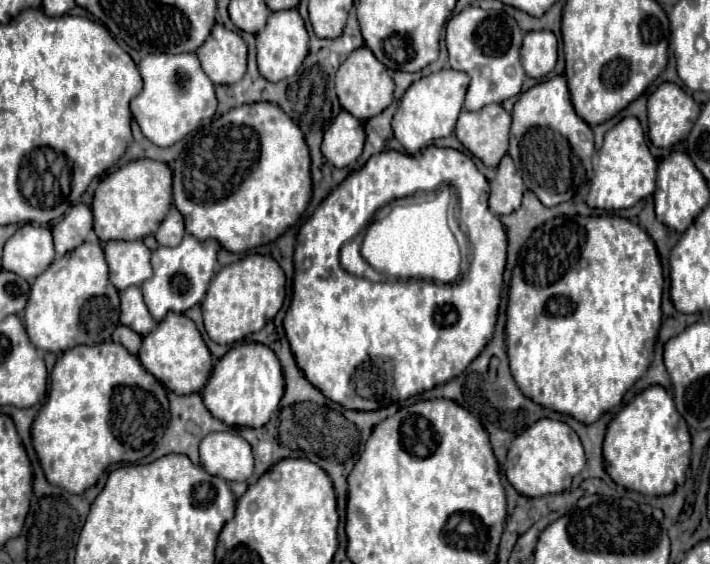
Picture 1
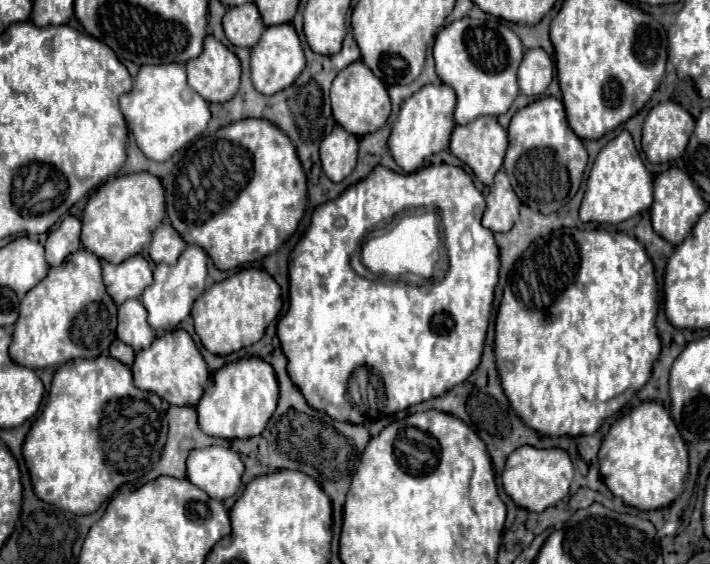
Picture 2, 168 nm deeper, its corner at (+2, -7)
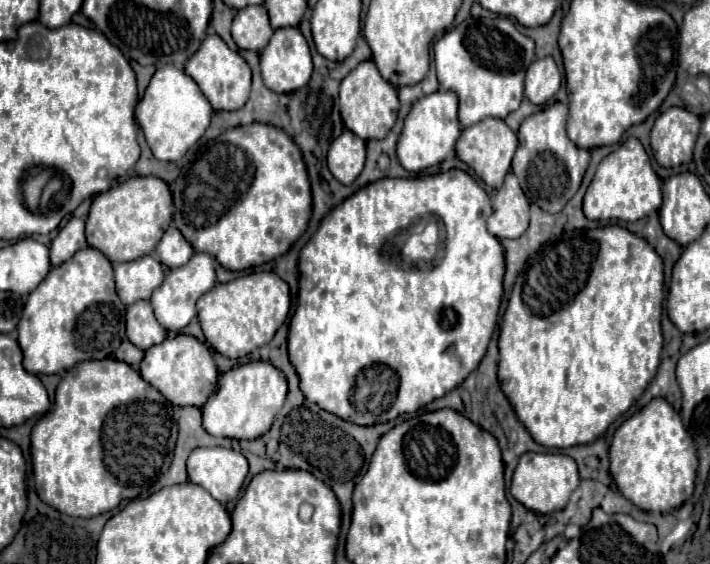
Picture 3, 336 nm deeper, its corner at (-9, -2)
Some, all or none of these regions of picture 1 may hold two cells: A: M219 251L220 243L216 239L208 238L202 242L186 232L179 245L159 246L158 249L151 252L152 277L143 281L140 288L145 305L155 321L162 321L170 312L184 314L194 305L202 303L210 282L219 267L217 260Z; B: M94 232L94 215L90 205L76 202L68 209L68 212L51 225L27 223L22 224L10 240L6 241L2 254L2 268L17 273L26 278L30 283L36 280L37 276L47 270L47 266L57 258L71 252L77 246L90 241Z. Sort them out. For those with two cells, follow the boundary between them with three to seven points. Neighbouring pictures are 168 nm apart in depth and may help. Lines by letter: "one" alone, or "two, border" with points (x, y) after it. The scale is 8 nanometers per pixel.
A: one
B: two, border (51, 225), (50, 231), (54, 251), (57, 254)

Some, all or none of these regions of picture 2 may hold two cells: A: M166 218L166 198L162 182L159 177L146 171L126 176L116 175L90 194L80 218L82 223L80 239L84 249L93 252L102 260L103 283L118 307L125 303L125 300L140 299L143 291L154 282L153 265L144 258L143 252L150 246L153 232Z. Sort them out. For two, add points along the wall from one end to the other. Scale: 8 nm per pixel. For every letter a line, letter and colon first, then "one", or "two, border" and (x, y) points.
A: two, border (142, 254), (131, 255), (119, 263), (102, 261)

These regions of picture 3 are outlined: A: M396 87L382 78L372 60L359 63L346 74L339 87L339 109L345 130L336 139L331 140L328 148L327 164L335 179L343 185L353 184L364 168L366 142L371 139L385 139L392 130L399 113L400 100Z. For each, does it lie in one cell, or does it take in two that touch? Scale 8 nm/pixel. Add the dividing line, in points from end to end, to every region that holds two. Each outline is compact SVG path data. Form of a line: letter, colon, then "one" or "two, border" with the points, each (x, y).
A: two, border (345, 128), (347, 127), (366, 141)

